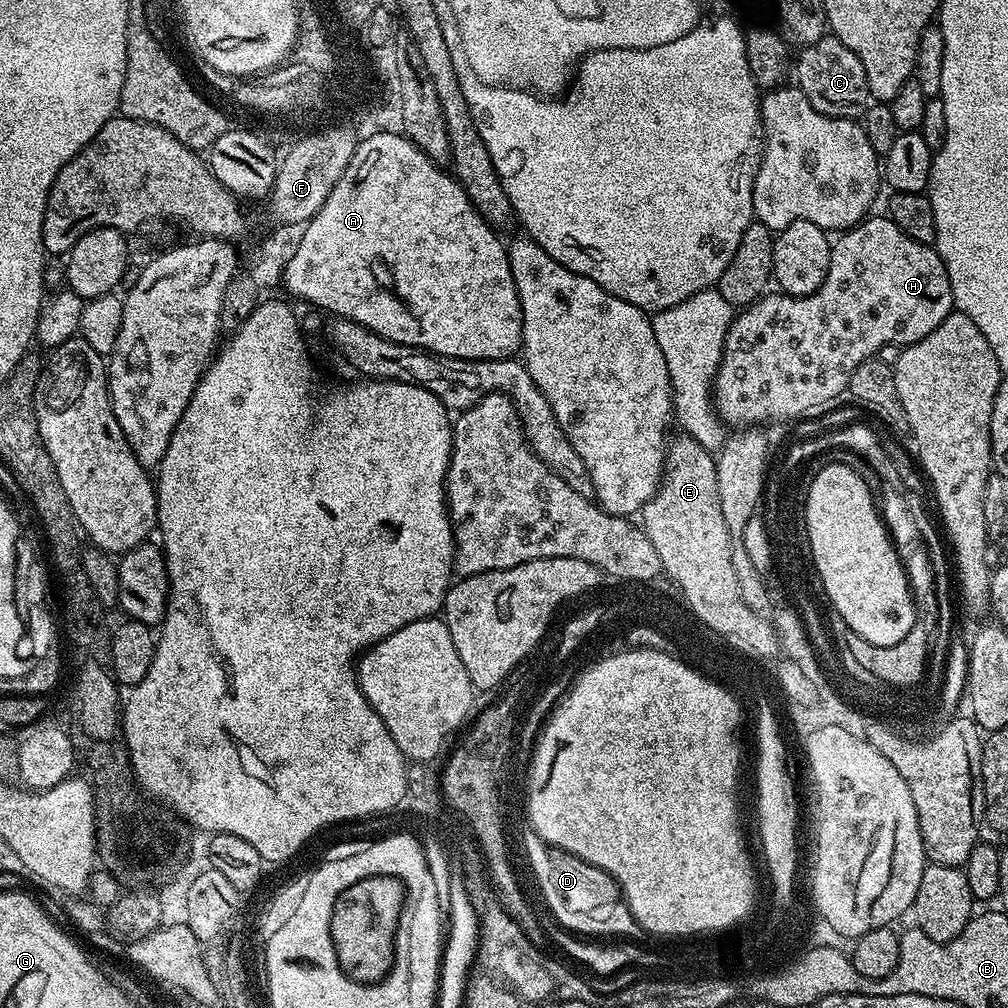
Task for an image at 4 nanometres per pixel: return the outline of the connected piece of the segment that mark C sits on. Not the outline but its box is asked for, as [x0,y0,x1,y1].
[794,34,870,120]

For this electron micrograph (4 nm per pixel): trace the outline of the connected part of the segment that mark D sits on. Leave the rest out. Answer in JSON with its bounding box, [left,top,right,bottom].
[528,833,624,934]

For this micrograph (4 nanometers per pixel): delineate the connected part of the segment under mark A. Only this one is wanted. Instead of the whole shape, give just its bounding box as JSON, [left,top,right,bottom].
[282,130,524,360]

